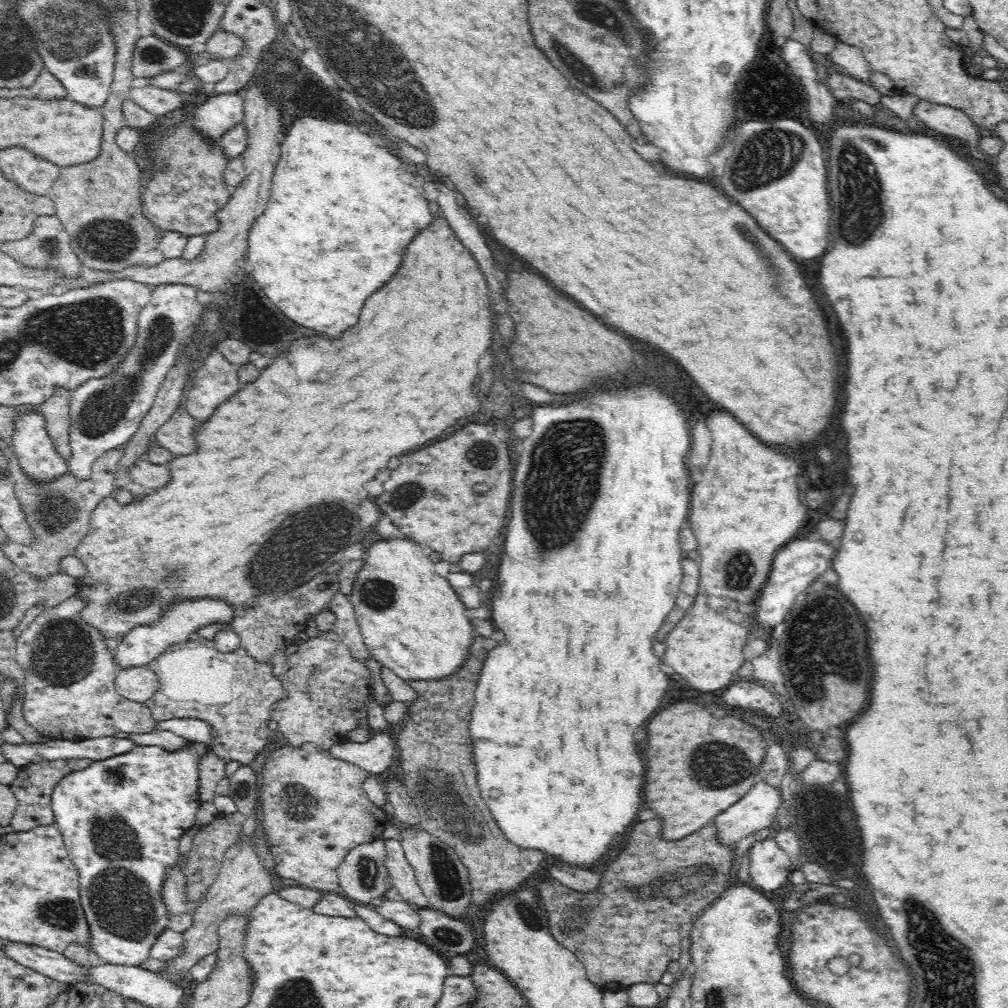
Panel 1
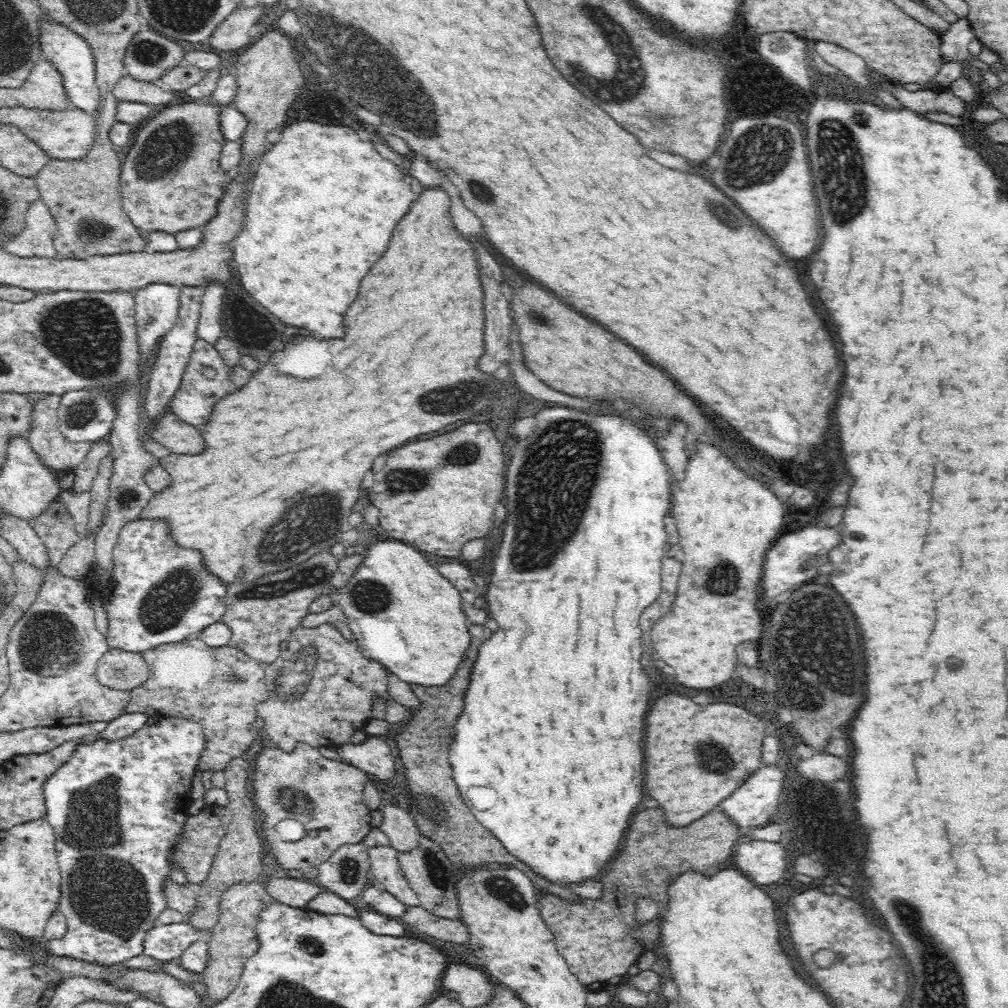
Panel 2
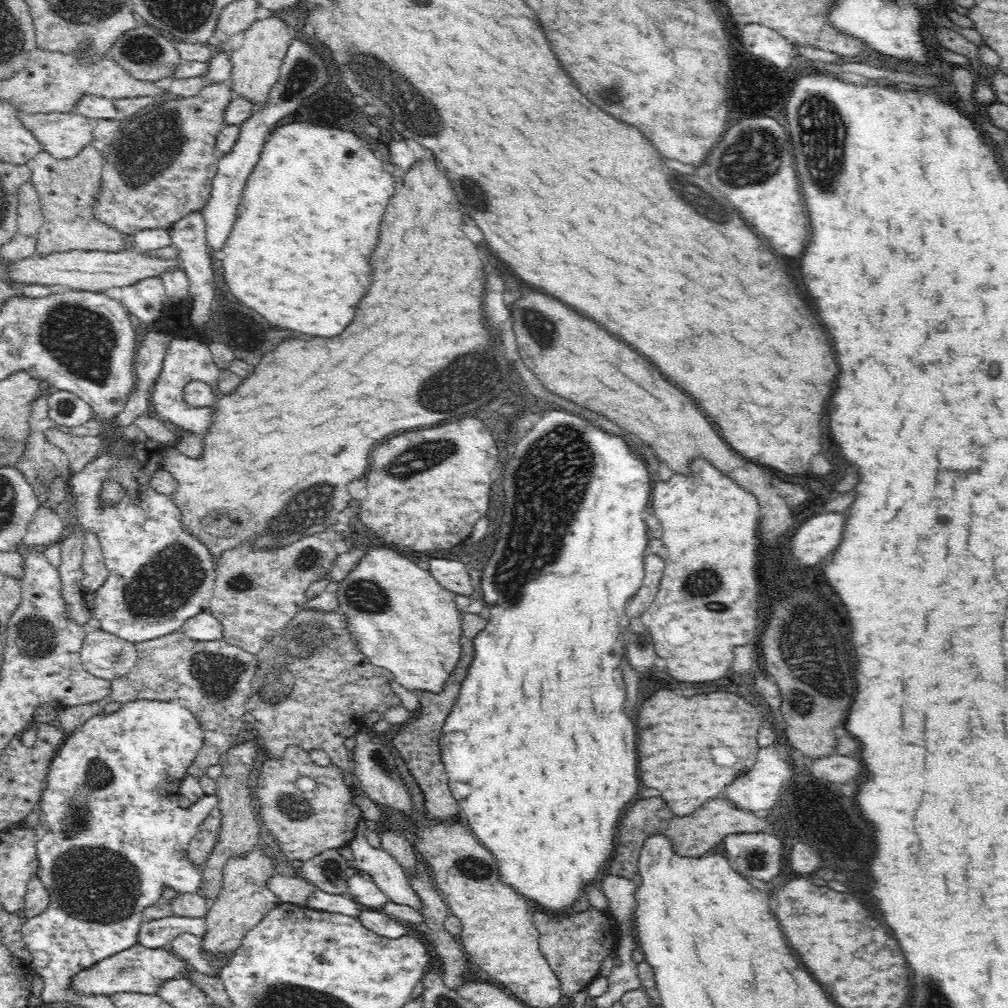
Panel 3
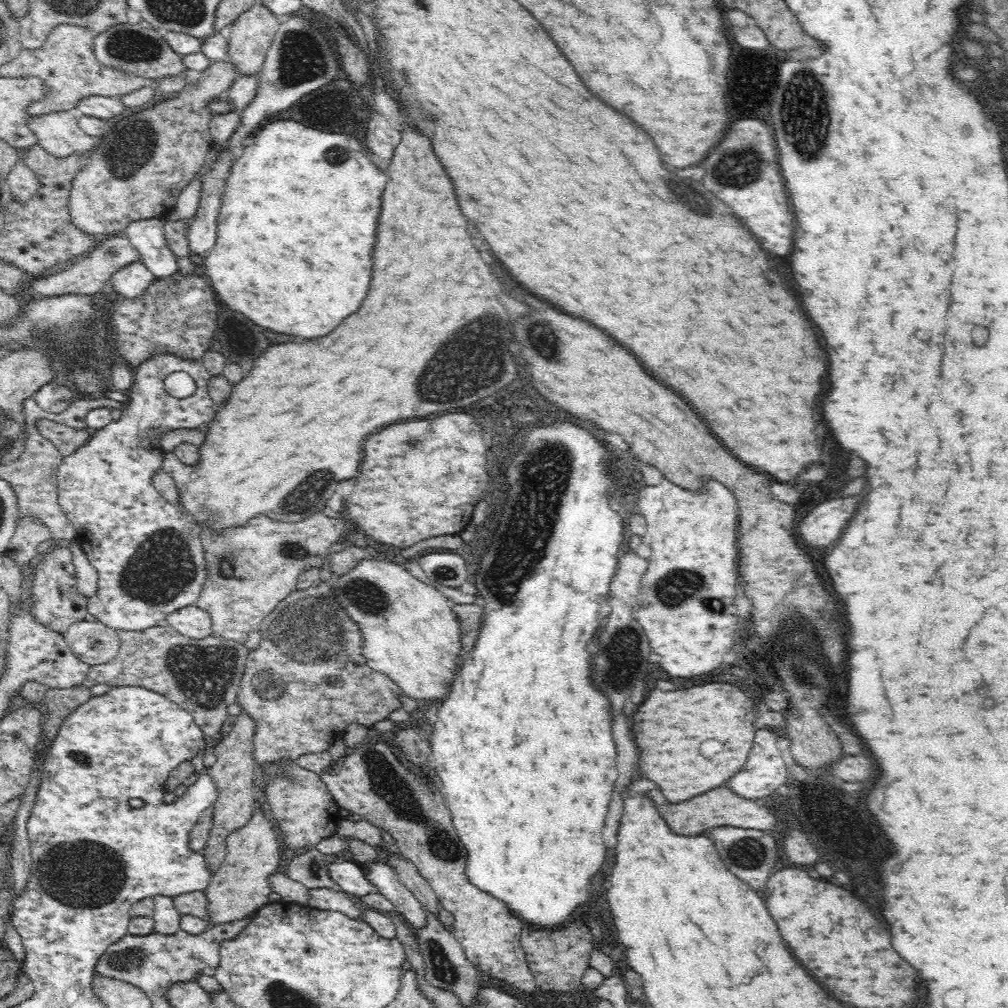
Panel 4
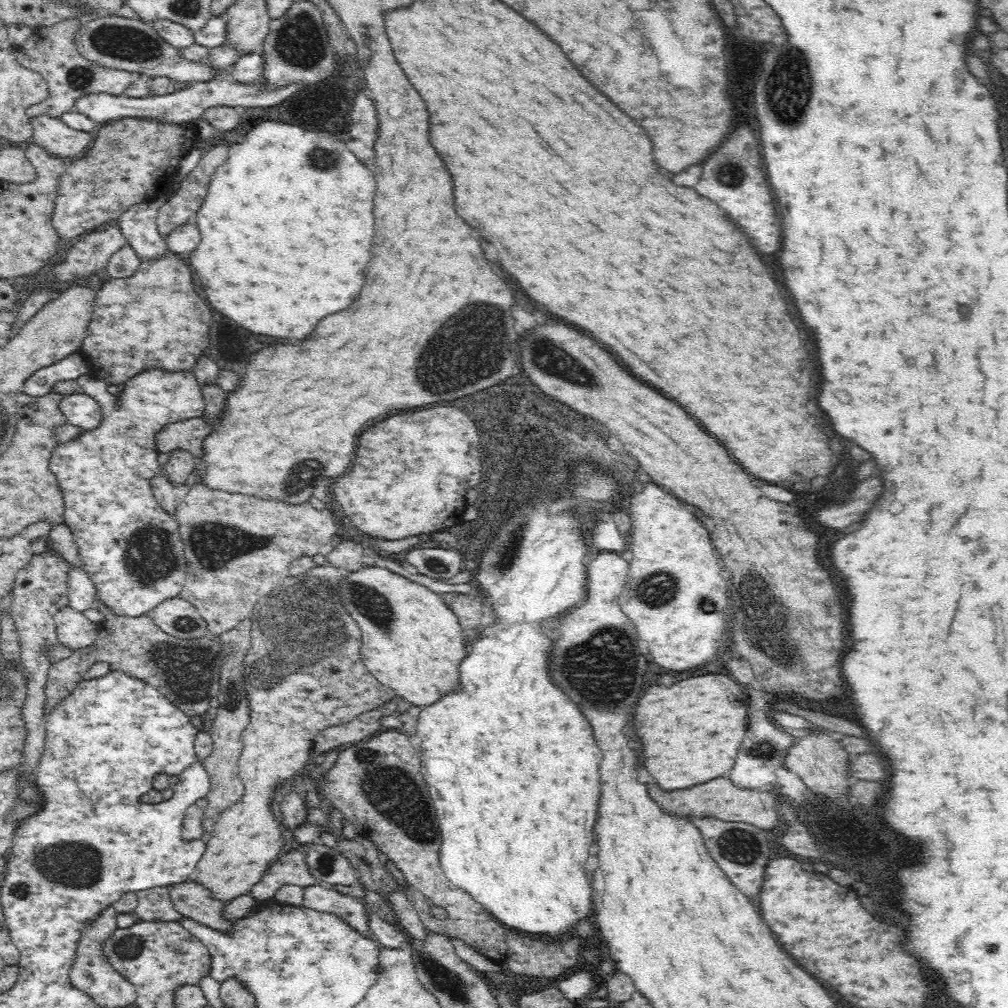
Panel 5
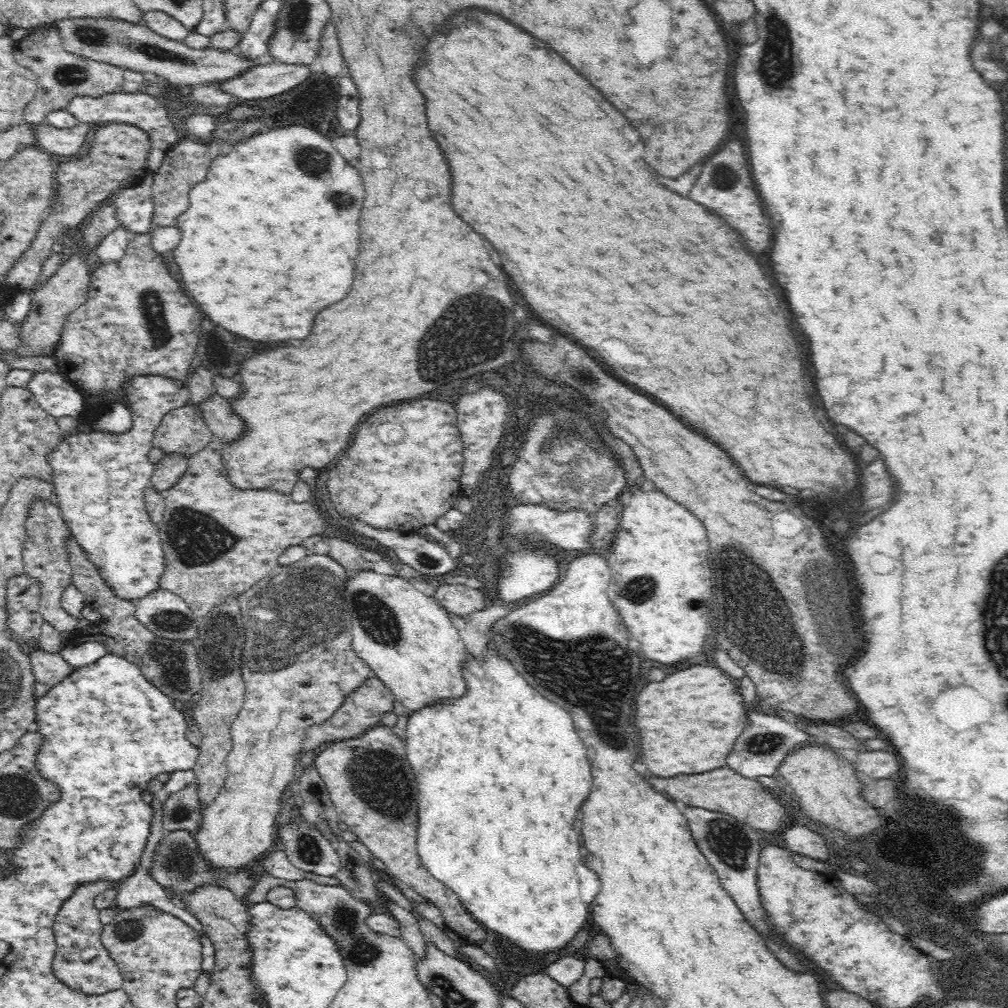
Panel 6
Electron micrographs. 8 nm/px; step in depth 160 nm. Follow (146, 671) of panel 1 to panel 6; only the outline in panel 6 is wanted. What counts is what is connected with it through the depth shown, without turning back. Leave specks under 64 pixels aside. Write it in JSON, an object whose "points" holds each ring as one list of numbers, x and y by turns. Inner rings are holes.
{"points":[[55,501,50,502,32,502,28,506,28,520,25,522,25,532,27,537,24,541,23,554,24,566,23,572,41,585,41,598,39,602,39,613,44,621,48,622,58,632,68,633,70,636,80,628,86,628,87,623,81,617,65,612,61,605,61,596,64,589,71,583,74,576,73,568,69,565,67,550,65,548,66,540,71,536,68,525,64,522,60,507]]}

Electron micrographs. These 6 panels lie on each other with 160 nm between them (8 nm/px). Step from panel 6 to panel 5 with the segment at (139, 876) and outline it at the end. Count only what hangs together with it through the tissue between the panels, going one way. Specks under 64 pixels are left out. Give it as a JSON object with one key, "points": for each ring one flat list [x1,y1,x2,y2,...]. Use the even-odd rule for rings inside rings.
{"points":[[167,888,141,890,136,892,136,896,138,907,134,914,144,921,176,922,182,917,174,908]]}

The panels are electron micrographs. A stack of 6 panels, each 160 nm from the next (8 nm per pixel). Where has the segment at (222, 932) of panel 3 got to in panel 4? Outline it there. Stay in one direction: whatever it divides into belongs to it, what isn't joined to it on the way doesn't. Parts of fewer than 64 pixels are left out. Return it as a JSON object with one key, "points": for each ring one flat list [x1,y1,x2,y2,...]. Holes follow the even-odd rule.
{"points":[[260,808,248,818,247,825,232,830,225,838,225,858,219,869,211,874,205,891,208,899,209,927,234,924,233,922,252,917,260,908,273,902,269,896,272,887,270,876,280,864,278,834,274,826,264,818]]}

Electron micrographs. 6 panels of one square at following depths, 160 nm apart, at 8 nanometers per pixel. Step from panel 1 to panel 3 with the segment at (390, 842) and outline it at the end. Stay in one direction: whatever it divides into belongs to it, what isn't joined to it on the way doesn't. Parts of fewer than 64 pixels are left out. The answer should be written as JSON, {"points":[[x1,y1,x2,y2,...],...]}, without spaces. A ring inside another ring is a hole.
{"points":[[362,817,358,822,354,838,348,844,355,867,358,871,370,874,390,901,419,910,422,903,411,887,405,870,389,852,374,848,366,840,366,832,368,828]]}

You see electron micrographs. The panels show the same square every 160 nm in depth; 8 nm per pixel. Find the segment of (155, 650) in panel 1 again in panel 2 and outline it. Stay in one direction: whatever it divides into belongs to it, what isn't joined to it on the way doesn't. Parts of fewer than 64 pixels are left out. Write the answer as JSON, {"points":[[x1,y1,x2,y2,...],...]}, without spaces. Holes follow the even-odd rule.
{"points":[[132,519,120,530,113,554,113,591,105,602,109,618,107,644,109,649,143,653,154,650,164,643,182,642,193,639,212,623,222,622,227,586,218,577,210,574,202,564,202,554,194,550,184,550,170,539,168,523,150,519]]}

